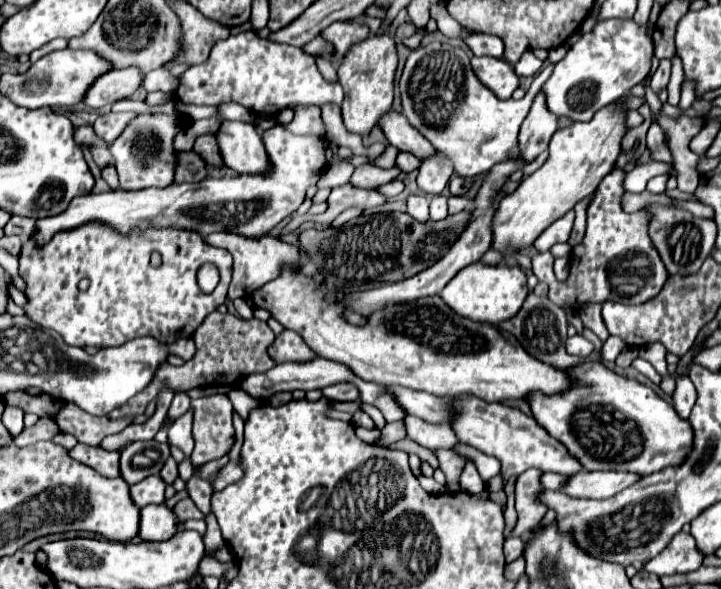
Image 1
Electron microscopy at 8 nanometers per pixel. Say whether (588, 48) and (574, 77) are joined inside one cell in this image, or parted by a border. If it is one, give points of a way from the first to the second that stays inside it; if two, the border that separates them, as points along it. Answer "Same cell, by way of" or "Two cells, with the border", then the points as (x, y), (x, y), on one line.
Same cell, by way of (584, 63)

